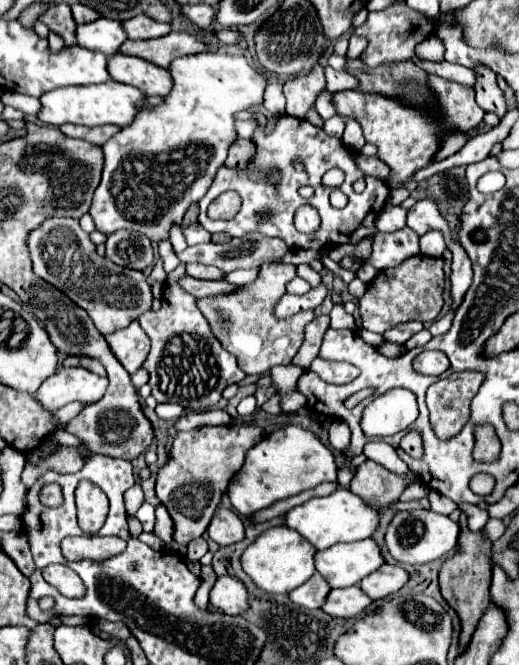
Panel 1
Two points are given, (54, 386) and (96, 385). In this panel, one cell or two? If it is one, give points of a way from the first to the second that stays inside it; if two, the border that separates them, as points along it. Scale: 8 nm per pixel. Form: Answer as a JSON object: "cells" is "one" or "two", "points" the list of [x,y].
{"cells":"one","points":[[76,386]]}

